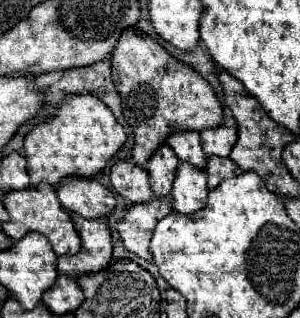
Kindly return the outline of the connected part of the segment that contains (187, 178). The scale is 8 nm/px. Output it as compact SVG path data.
M179 163L177 179L173 183L173 209L183 215L191 215L205 207L209 187L205 173L197 167L189 167L189 163Z

